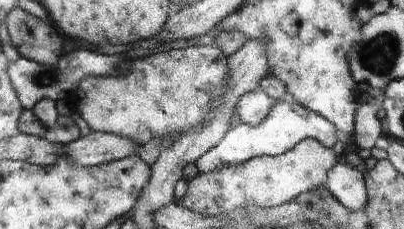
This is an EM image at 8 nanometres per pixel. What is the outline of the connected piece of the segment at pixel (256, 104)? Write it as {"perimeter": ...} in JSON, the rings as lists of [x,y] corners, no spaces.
{"perimeter":[[[262,90],[247,93],[237,101],[234,110],[239,119],[247,125],[254,127],[265,120],[265,117],[271,113],[273,105],[277,105],[278,100],[269,97]]]}

